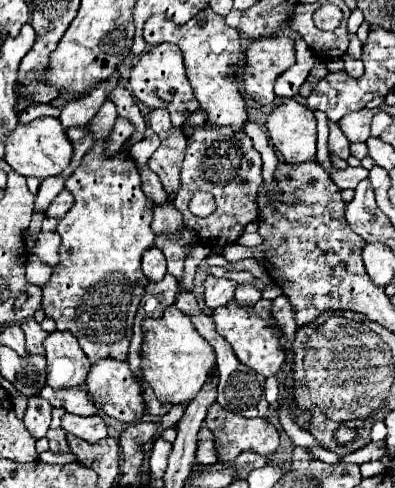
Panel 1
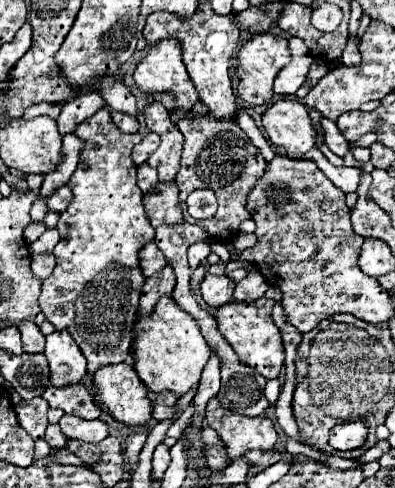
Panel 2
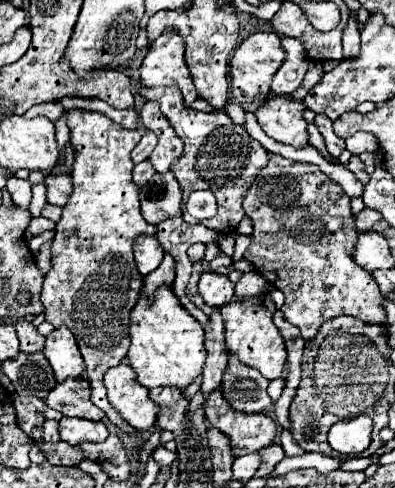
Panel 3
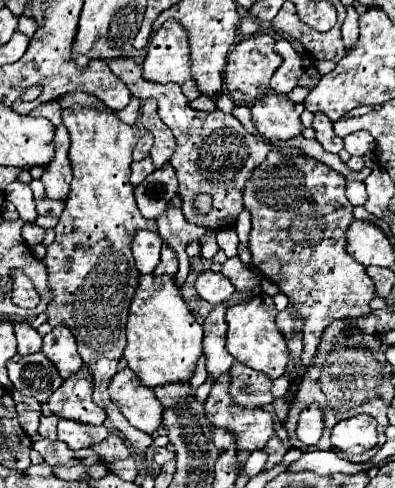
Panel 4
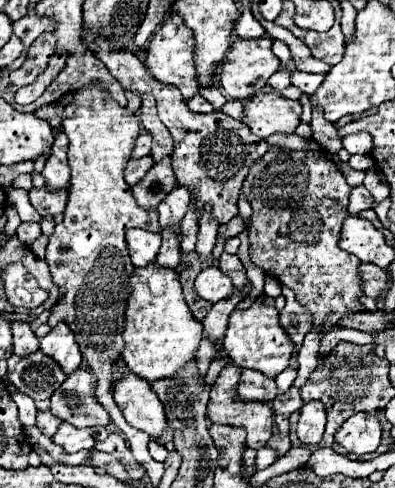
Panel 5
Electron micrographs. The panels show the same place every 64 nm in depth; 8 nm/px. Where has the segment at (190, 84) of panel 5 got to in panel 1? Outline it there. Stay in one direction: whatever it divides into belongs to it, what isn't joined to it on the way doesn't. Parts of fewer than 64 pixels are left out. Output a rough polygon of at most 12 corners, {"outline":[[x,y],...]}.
{"outline":[[158,44],[132,66],[130,88],[182,128],[198,110],[182,52]]}

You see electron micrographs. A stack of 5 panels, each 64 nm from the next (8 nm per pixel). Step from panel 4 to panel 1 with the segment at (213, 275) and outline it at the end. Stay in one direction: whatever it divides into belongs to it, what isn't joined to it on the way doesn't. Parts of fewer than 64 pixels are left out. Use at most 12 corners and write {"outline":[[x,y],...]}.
{"outline":[[208,276],[204,302],[208,308],[234,300],[236,282]]}

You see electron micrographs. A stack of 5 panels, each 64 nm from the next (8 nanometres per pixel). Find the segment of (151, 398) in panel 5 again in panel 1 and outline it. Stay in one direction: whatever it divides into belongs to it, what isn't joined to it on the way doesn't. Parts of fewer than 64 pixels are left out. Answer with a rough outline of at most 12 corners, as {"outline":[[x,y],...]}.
{"outline":[[98,360],[90,398],[112,418],[144,414],[140,382],[128,362]]}

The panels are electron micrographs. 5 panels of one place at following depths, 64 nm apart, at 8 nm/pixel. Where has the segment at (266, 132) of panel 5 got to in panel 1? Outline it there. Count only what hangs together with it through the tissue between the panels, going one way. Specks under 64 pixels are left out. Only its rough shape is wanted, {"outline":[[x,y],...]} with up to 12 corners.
{"outline":[[288,100],[266,120],[288,164],[316,160],[316,118]]}

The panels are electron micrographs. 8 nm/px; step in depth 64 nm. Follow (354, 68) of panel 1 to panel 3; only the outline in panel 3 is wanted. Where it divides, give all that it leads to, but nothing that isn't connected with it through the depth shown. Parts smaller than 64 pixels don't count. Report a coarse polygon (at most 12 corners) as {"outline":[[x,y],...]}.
{"outline":[[354,18],[346,26],[344,58],[356,58],[360,52],[360,32]]}

